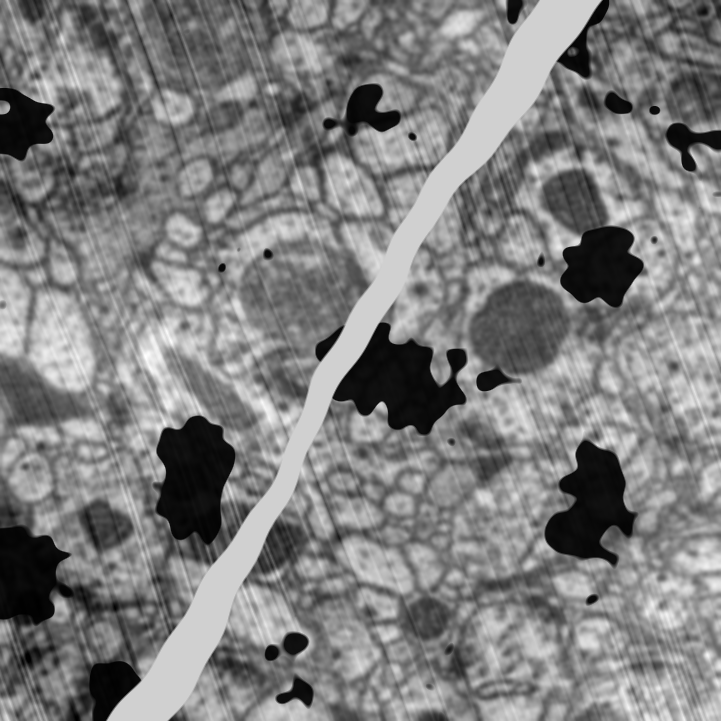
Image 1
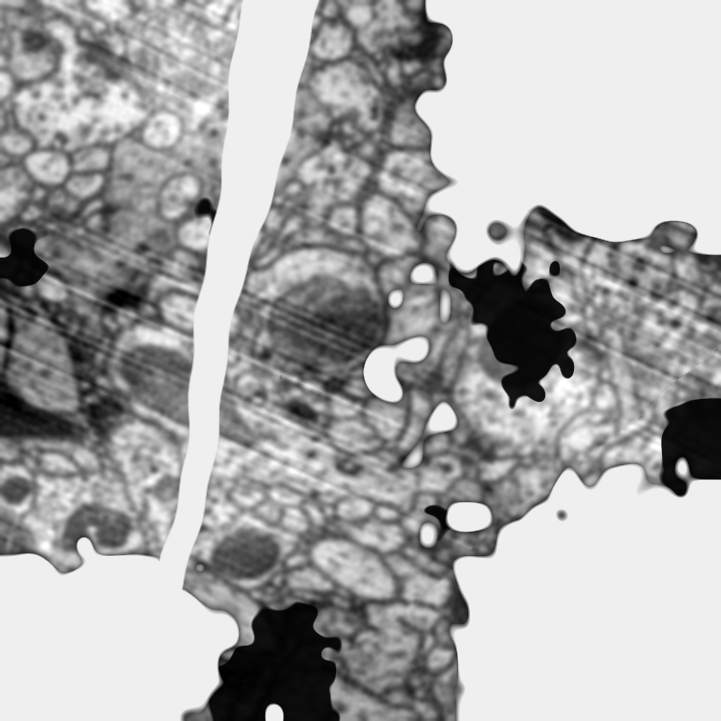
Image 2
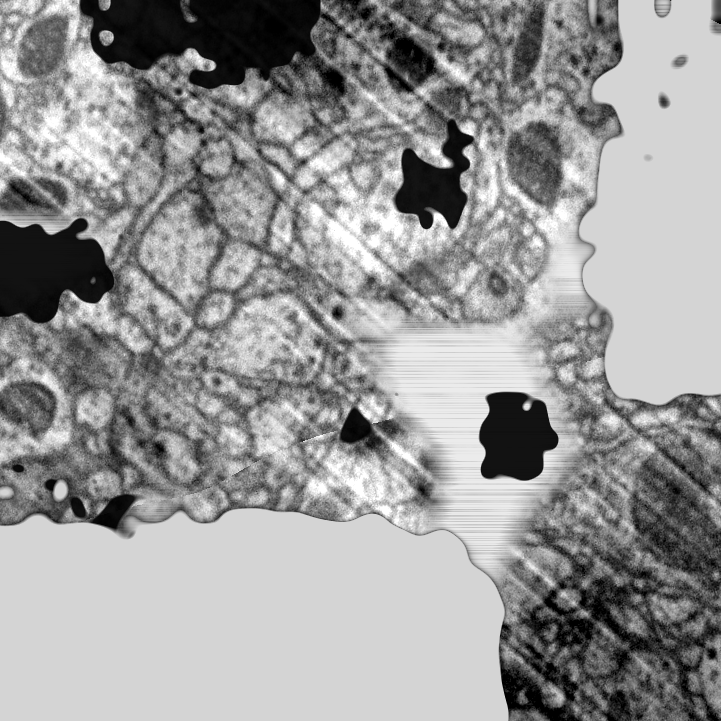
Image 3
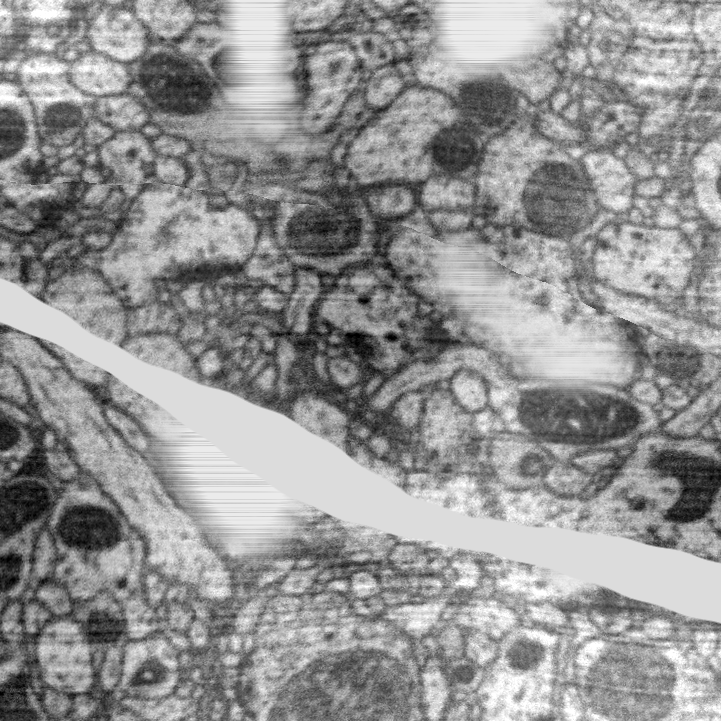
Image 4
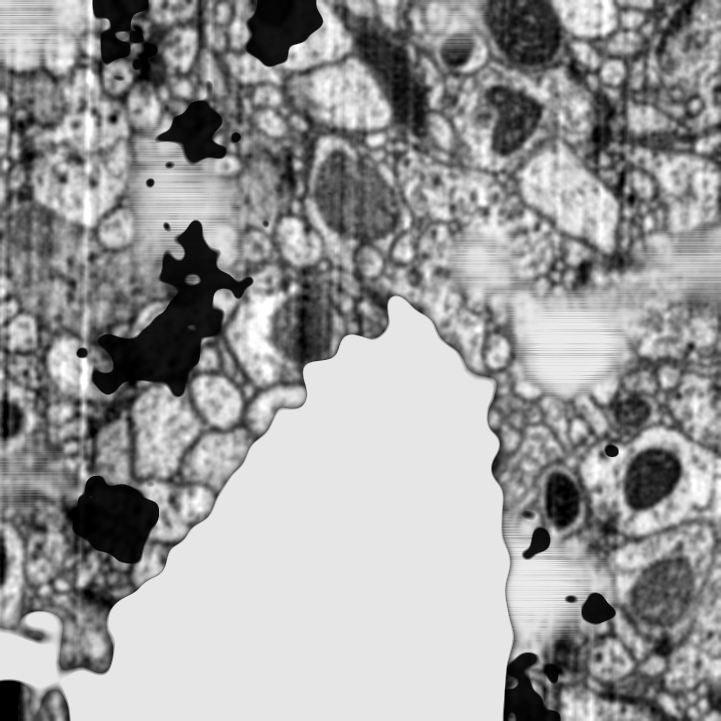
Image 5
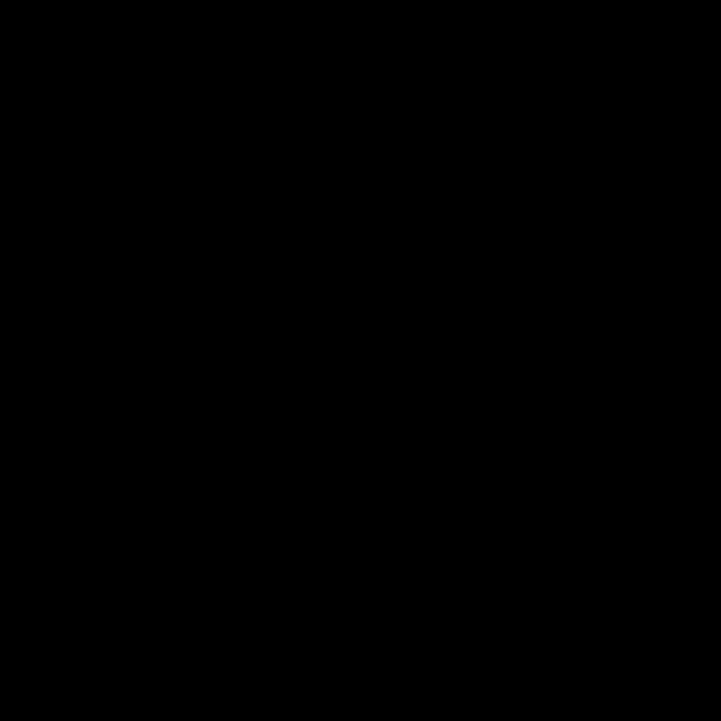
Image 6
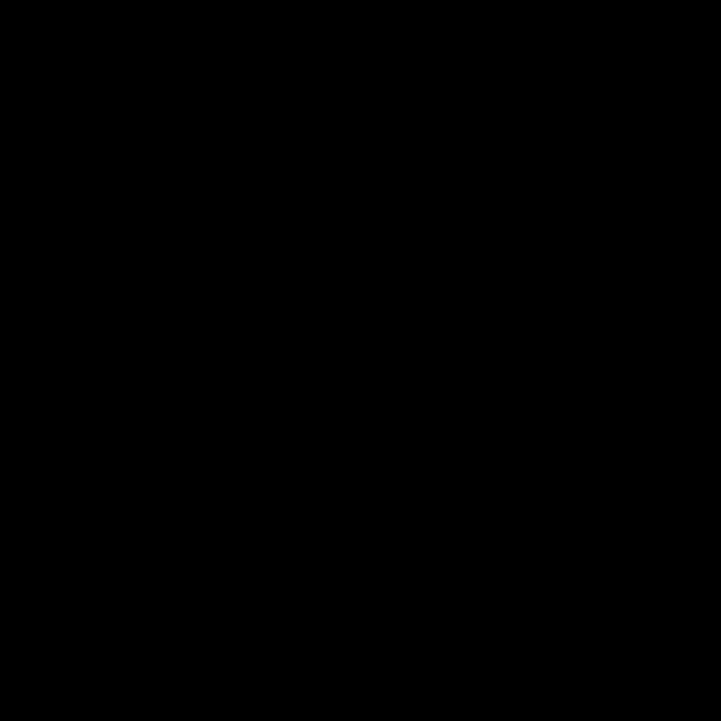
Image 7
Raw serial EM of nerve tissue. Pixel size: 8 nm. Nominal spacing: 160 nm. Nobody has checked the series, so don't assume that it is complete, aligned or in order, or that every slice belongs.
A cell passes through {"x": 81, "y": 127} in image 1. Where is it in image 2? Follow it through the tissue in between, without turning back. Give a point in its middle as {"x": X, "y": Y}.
{"x": 96, "y": 160}

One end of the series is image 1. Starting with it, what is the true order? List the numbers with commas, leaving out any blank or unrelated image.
1, 2, 5, 3, 4

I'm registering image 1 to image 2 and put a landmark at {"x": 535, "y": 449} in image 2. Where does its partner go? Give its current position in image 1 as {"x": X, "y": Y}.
{"x": 543, "y": 437}

